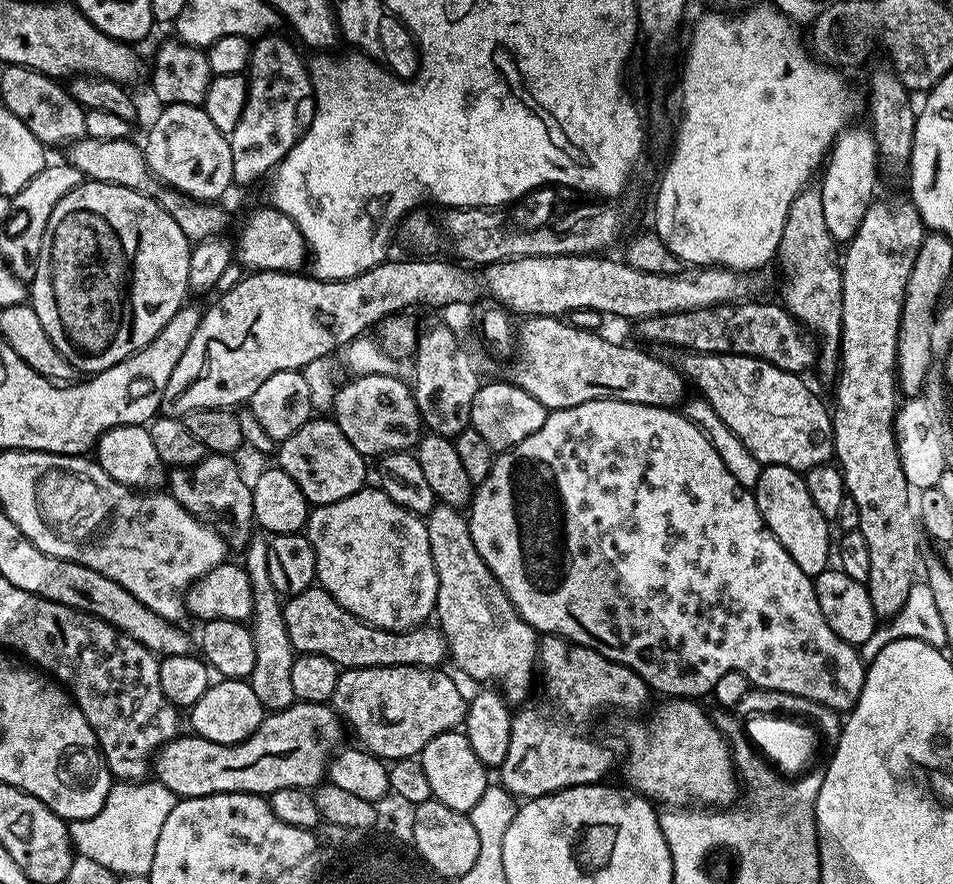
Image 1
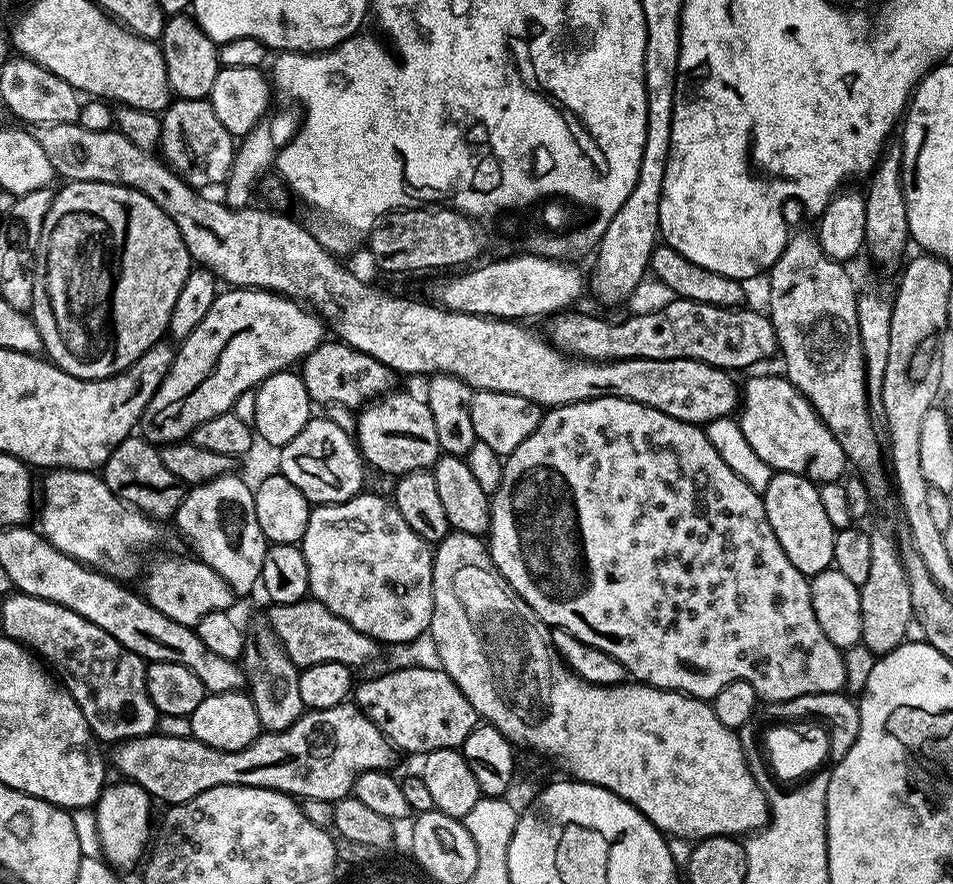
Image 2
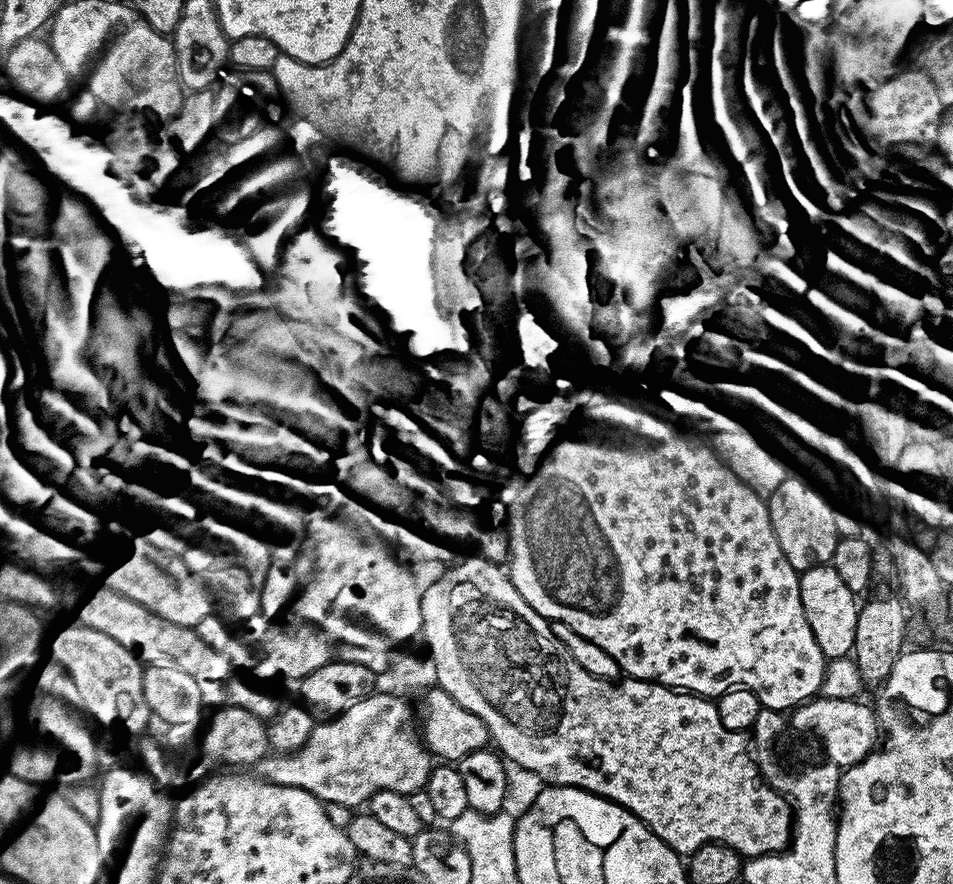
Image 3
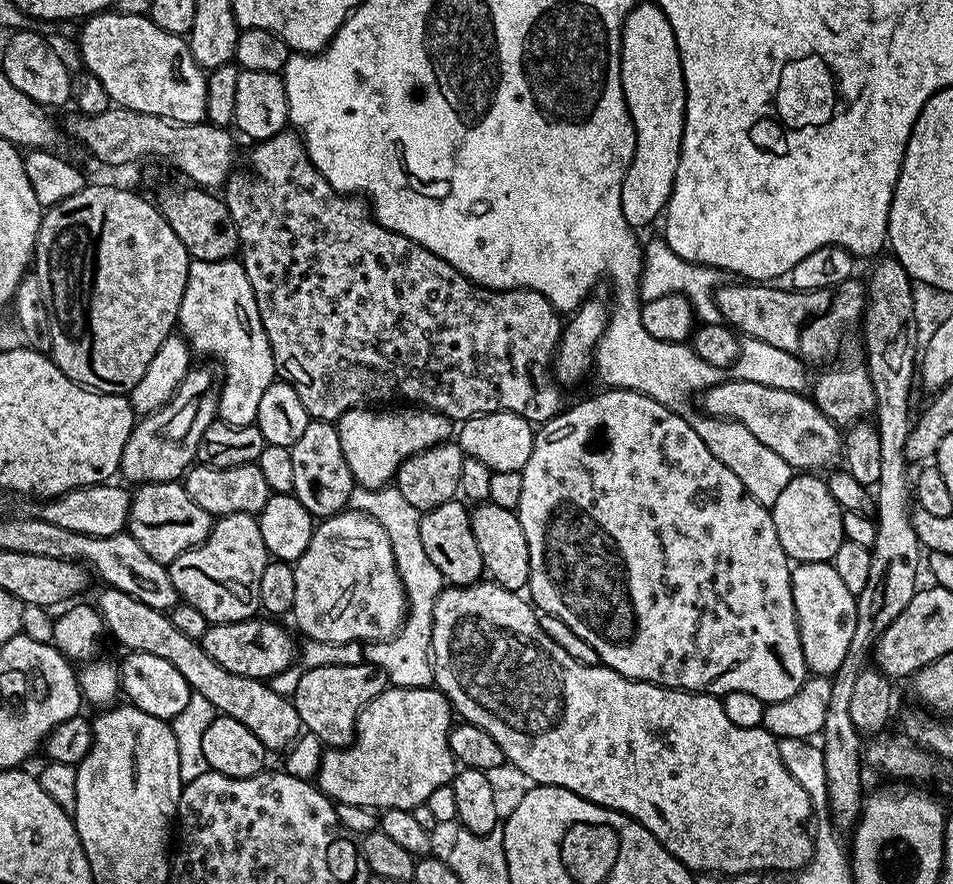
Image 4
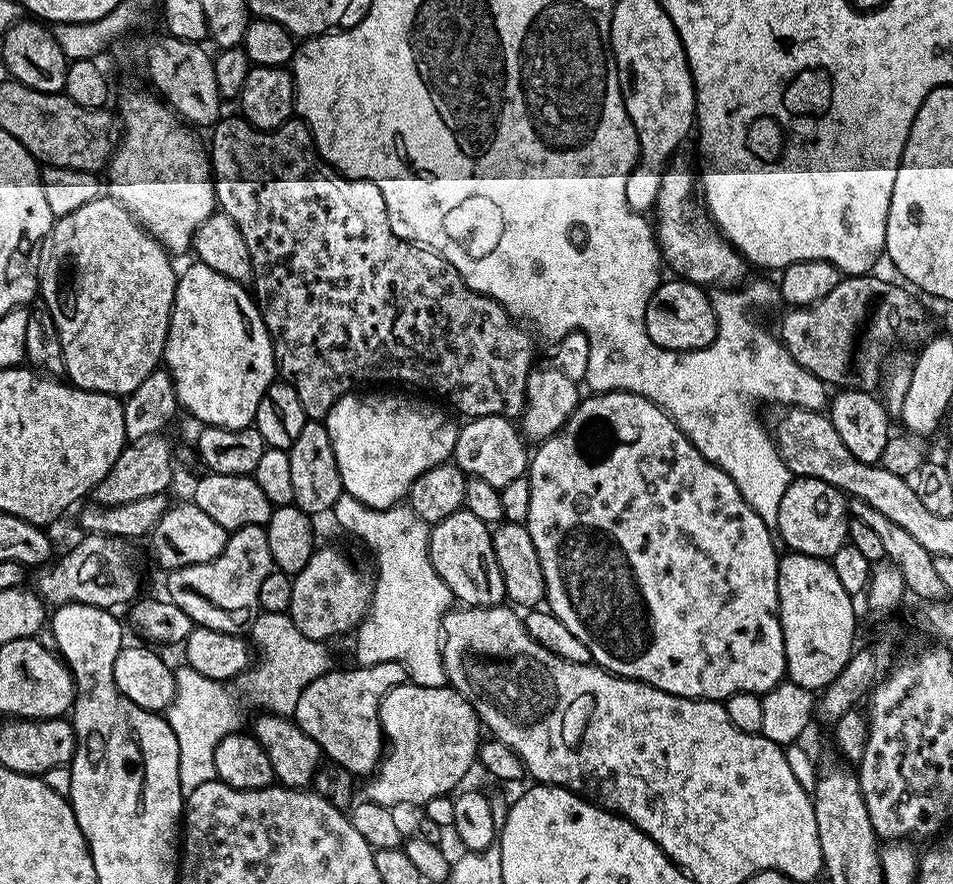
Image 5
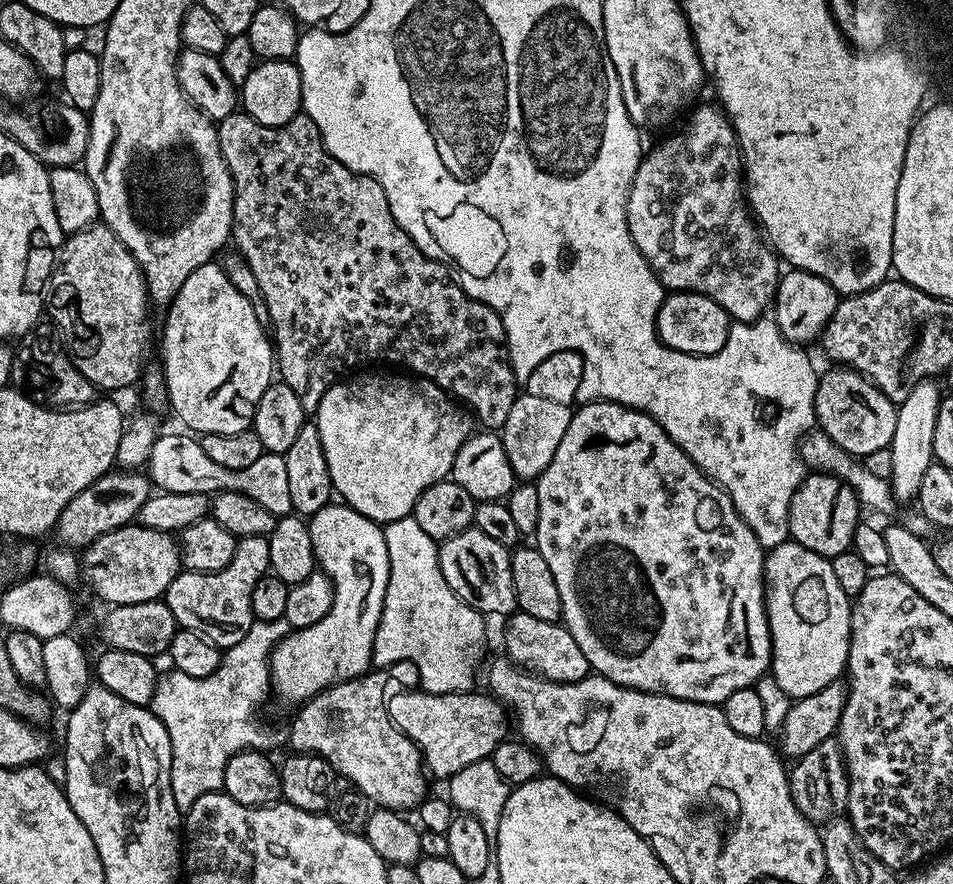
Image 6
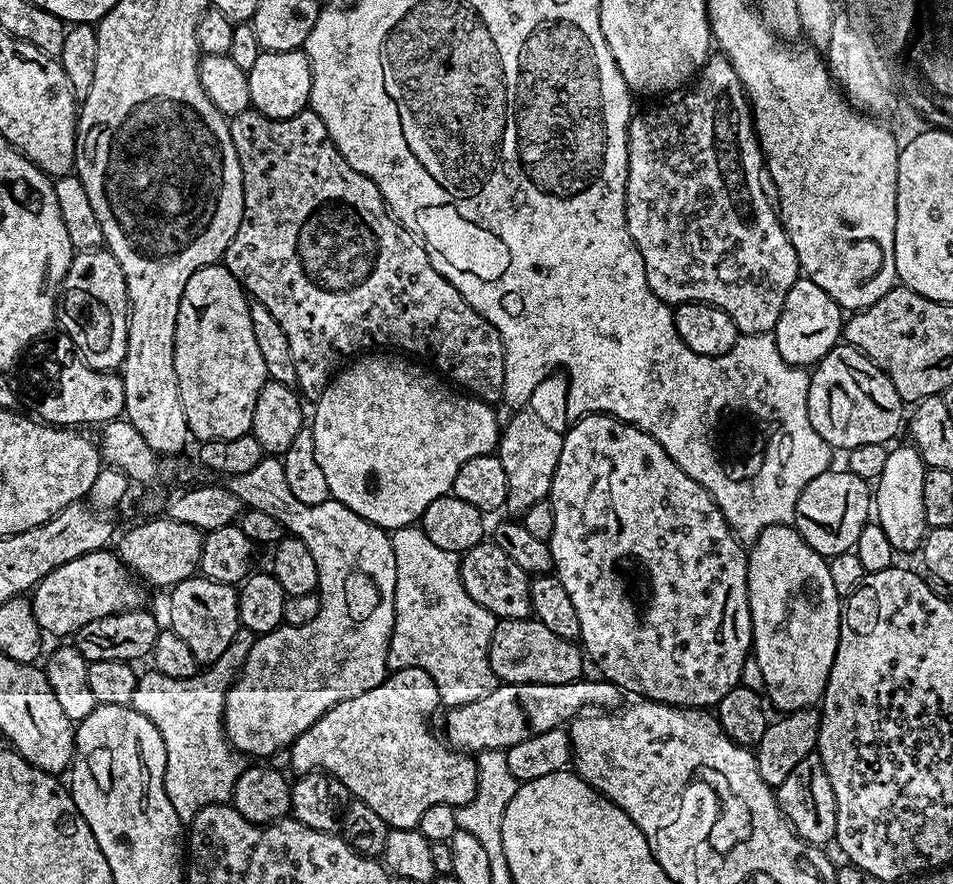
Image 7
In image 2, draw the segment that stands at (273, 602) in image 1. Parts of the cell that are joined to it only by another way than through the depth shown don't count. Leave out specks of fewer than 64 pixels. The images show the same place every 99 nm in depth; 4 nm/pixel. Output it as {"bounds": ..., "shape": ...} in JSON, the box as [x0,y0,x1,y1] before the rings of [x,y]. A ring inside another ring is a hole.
{"bounds":[242,622,306,732],"shape":[[[261,622],[247,629],[244,638],[244,654],[242,657],[246,691],[254,702],[254,710],[258,710],[258,722],[265,732],[286,730],[299,720],[306,711],[302,702],[302,694],[298,687],[301,669],[286,654],[278,634],[274,634],[271,624]]]}

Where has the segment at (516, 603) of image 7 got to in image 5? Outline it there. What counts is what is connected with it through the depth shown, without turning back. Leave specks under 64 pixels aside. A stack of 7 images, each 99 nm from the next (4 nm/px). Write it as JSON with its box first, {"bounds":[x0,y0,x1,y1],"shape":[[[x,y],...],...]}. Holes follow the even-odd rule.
{"bounds":[430,510,505,608],"shape":[[[467,510],[450,514],[442,522],[431,525],[430,562],[434,570],[450,586],[453,597],[469,608],[494,608],[505,603],[504,575],[498,570],[498,558],[494,558],[493,529],[474,518]]]}

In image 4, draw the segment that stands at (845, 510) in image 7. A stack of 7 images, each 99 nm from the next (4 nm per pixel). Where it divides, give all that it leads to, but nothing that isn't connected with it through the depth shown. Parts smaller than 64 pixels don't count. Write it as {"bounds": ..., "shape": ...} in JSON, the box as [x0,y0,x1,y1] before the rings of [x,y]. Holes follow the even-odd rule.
{"bounds":[770,474,845,564],"shape":[[[796,474],[793,475],[790,482],[786,482],[786,490],[782,490],[782,494],[778,494],[778,502],[774,502],[770,506],[772,517],[774,518],[774,530],[778,530],[778,542],[782,542],[782,550],[787,554],[789,561],[799,562],[801,564],[822,564],[830,562],[834,558],[834,554],[838,554],[838,546],[842,546],[844,541],[844,531],[842,530],[842,518],[844,517],[845,511],[841,508],[838,502],[834,502],[834,494],[830,494],[828,489],[827,479],[821,478],[816,474]]]}

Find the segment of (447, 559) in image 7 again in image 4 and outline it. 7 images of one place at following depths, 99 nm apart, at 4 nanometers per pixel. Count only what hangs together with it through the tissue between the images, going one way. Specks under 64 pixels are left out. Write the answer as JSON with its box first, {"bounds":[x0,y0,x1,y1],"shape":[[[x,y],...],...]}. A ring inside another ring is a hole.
{"bounds":[348,486,446,688],"shape":[[[394,486],[383,488],[353,487],[348,499],[349,509],[374,518],[382,530],[386,530],[386,538],[390,538],[390,546],[394,552],[394,562],[404,587],[406,611],[404,622],[400,629],[392,635],[391,640],[377,640],[367,643],[364,647],[364,661],[367,664],[377,664],[388,676],[389,681],[398,688],[427,688],[433,683],[432,661],[430,649],[432,647],[432,615],[434,606],[441,592],[446,587],[444,576],[430,562],[426,550],[422,546],[420,533],[420,517],[422,513]]]}

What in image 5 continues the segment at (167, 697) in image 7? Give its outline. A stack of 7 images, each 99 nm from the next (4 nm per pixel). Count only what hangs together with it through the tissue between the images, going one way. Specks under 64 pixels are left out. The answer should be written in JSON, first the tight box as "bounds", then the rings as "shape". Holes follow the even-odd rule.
{"bounds":[166,611,338,793],"shape":[[[261,611],[252,622],[250,640],[258,655],[254,663],[241,676],[236,677],[234,684],[235,687],[240,687],[241,694],[250,703],[257,704],[260,710],[274,716],[295,717],[298,698],[302,698],[302,690],[306,690],[306,686],[310,686],[314,678],[325,676],[326,673],[333,671],[338,664],[338,661],[332,657],[331,650],[328,649],[329,645],[323,640],[306,638],[306,634],[302,634],[302,630],[294,626],[292,617],[287,612]],[[180,666],[175,669],[176,693],[172,699],[172,705],[166,709],[166,719],[170,730],[174,730],[174,738],[178,738],[178,782],[184,793],[198,790],[202,782],[210,782],[217,779],[216,767],[214,766],[214,750],[222,738],[226,738],[231,732],[241,731],[240,725],[240,704],[236,696],[231,692],[229,685],[222,680],[211,680],[198,670],[187,666]]]}

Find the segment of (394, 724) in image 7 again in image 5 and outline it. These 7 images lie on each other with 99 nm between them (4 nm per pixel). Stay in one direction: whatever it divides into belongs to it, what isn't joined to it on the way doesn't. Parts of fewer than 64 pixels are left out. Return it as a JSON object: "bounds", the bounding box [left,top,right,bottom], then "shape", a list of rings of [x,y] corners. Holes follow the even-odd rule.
{"bounds":[294,662,408,777],"shape":[[[378,662],[377,665],[364,667],[351,666],[352,668],[337,667],[325,676],[314,678],[306,690],[302,690],[302,698],[298,698],[296,715],[294,717],[298,725],[314,742],[318,742],[321,753],[328,756],[337,769],[352,773],[353,777],[367,777],[375,772],[376,765],[380,763],[385,751],[386,741],[384,731],[380,725],[380,703],[384,693],[389,688],[395,688],[397,684],[408,680],[408,671],[398,662]]]}

